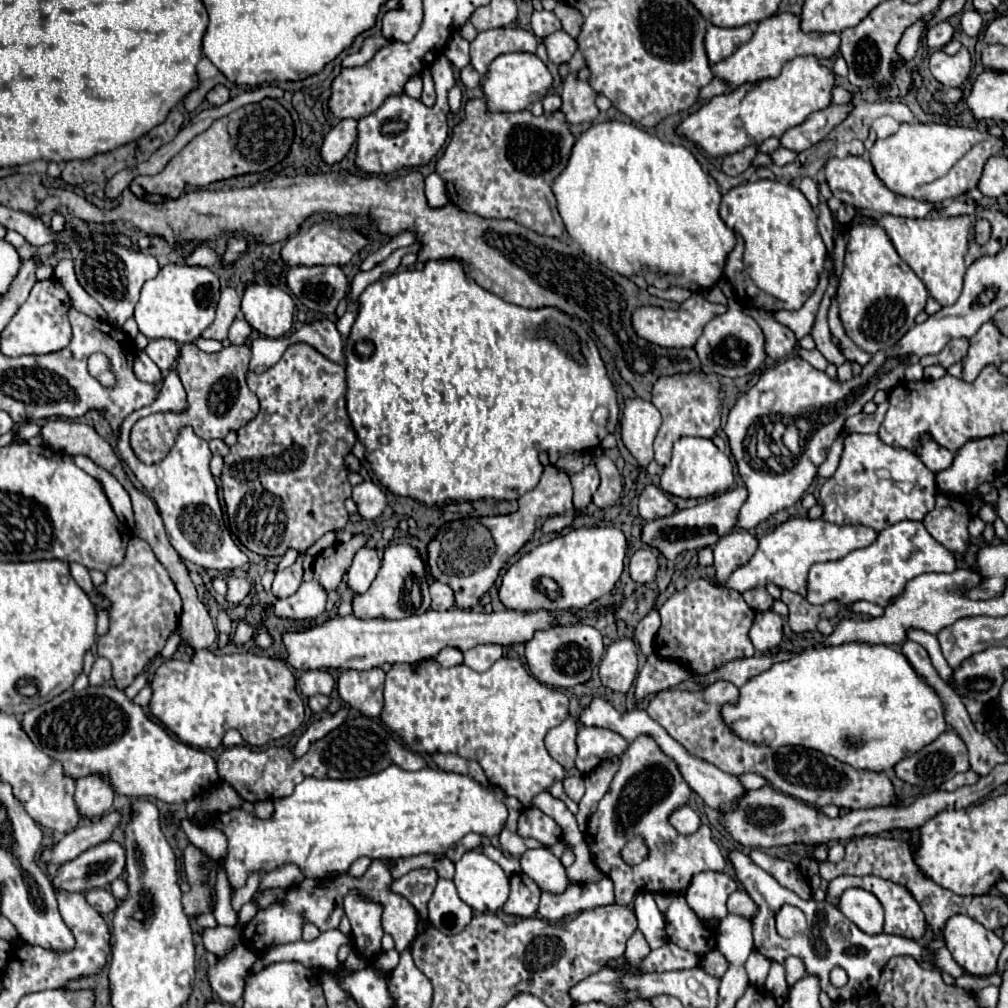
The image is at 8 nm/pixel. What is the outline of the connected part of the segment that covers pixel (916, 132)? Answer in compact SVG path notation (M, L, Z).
M900 124L894 136L876 140L870 150L870 162L878 178L896 194L914 196L914 190L932 182L932 172L948 172L970 148L988 140L988 132L948 124Z

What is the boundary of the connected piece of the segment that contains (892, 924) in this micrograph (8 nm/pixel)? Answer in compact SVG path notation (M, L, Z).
M874 875L839 876L828 884L828 896L830 896L830 898L840 898L844 890L854 888L854 886L872 892L872 894L880 900L880 904L882 904L884 910L886 910L886 924L884 924L884 932L886 932L886 934L894 934L894 936L902 936L902 938L920 938L920 936L926 932L924 914L922 914L918 902L912 898L912 894L910 894L904 886L894 884L894 882L890 882L890 880L884 880Z

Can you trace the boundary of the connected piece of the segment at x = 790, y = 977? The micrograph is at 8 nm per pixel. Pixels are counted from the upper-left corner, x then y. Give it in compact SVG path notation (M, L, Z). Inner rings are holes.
M788 956L788 960L784 960L782 966L786 970L786 982L788 982L788 986L794 986L806 974L804 962L800 958L796 958L796 956Z

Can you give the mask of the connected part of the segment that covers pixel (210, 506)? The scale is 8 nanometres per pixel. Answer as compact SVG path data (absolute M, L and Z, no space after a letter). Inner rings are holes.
M170 370L170 374L164 378L158 400L152 406L132 412L124 420L120 440L118 440L118 450L126 466L134 472L134 476L144 486L148 496L156 502L162 514L166 532L168 532L168 540L174 546L174 550L180 554L180 558L194 562L206 570L238 570L248 562L248 556L234 544L222 520L222 510L220 510L220 502L216 494L216 482L208 468L210 458L212 458L208 442L198 438L190 426L184 426L180 428L172 450L160 464L140 462L138 456L134 456L134 450L130 446L130 432L132 432L134 422L156 412L186 412L186 408L188 408L188 400L186 400L184 386L180 384L178 374Z

